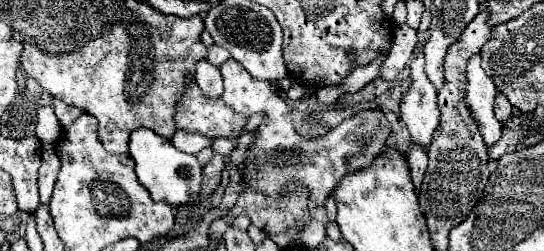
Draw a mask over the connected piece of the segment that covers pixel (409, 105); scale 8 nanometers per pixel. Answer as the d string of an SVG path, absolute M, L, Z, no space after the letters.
M418 55L410 63L410 87L402 93L400 99L400 117L406 123L412 141L428 147L434 131L438 129L438 105L436 105L436 89L428 81L424 73L424 57Z

